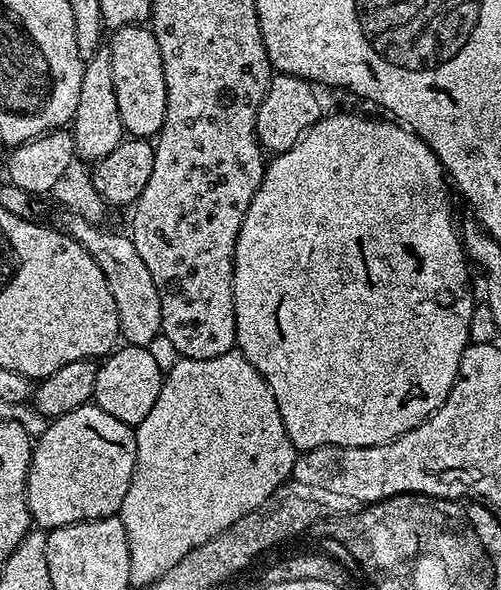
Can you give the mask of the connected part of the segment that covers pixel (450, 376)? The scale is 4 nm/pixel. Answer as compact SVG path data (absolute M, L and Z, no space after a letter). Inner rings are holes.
M337 112L334 116L322 115L321 119L315 122L315 126L311 126L299 138L299 142L295 142L295 146L291 146L286 152L276 153L266 163L263 182L259 182L259 190L255 190L255 198L251 198L251 206L247 206L243 226L239 226L239 238L235 242L235 258L233 259L236 347L247 358L247 362L251 362L251 366L255 366L255 370L259 370L259 374L264 376L271 394L275 394L275 402L279 406L283 426L287 430L291 442L299 450L322 448L323 446L355 446L356 448L379 446L399 438L404 432L410 432L413 428L419 427L437 411L439 405L447 398L449 391L453 389L453 385L457 383L459 362L463 358L466 346L470 344L468 327L471 326L472 314L475 311L473 292L469 289L471 265L465 255L465 249L461 247L458 225L456 223L453 225L453 208L449 205L451 184L447 179L445 167L439 162L439 158L431 150L431 146L427 146L427 142L423 142L423 138L416 136L411 129L400 122L394 122L389 118L384 119L376 120L373 116L356 116L353 112Z

